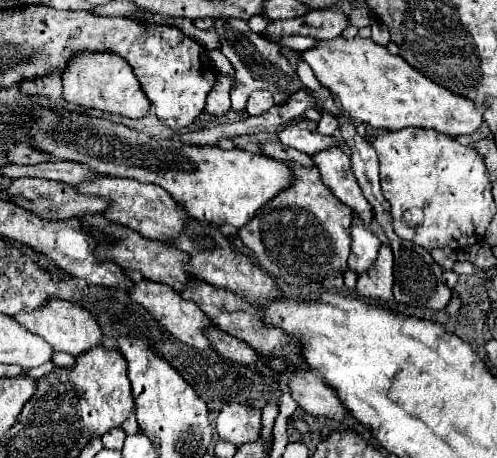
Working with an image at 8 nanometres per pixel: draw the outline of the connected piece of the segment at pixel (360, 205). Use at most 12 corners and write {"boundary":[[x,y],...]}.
{"boundary":[[340,147],[314,157],[324,185],[370,225],[372,207]]}

